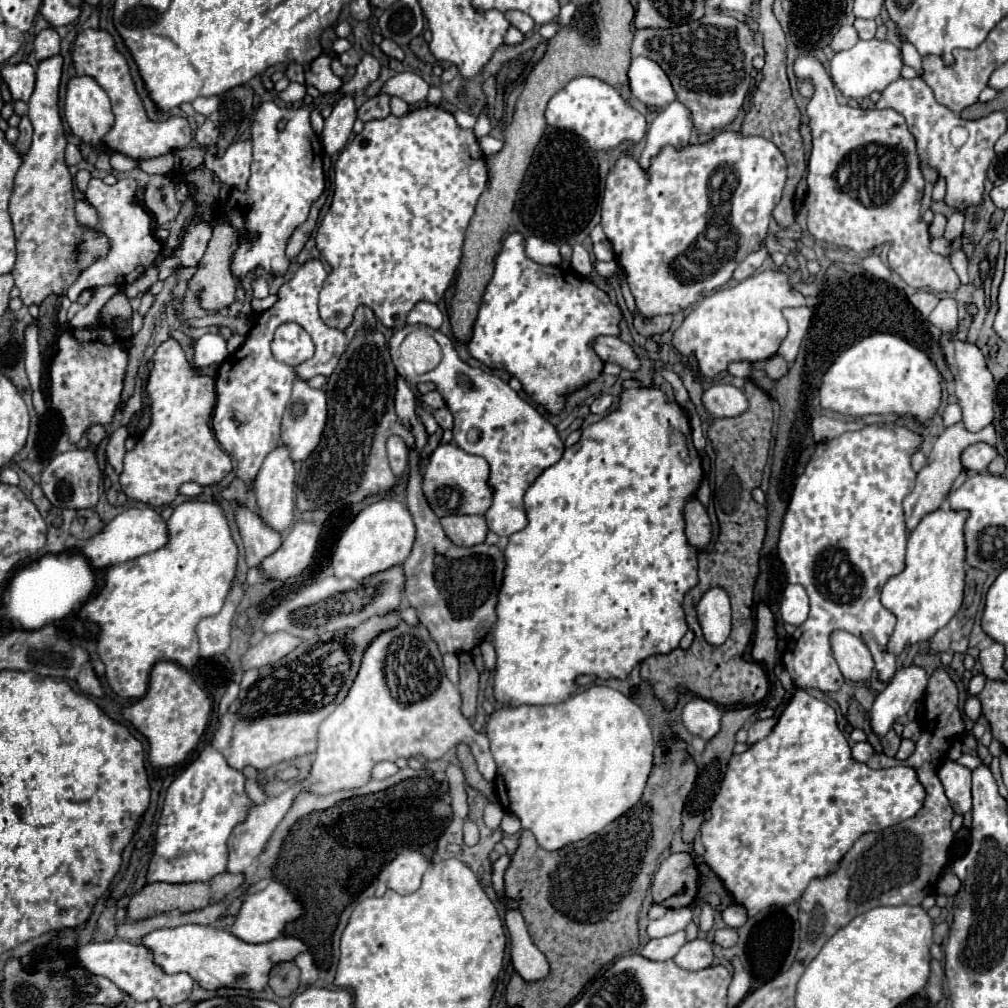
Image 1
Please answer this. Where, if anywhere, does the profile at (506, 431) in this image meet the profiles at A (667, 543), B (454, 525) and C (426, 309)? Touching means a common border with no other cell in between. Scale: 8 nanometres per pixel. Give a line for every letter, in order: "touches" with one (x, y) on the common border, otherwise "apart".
A: touches (526, 491)
B: touches (486, 522)
C: touches (423, 324)

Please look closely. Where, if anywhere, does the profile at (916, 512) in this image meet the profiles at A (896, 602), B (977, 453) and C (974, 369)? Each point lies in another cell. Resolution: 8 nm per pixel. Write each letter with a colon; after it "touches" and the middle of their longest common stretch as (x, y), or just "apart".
A: touches (924, 515)
B: touches (969, 446)
C: touches (973, 430)

